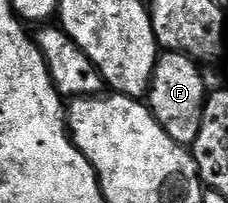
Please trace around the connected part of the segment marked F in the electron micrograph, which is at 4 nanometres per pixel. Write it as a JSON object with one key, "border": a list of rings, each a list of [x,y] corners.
{"border":[[[165,52],[155,64],[153,85],[149,88],[147,105],[149,111],[159,120],[163,132],[175,140],[175,144],[186,148],[192,147],[193,141],[199,136],[203,125],[205,111],[205,78],[201,75],[202,67],[194,58],[183,56],[179,52]]]}

